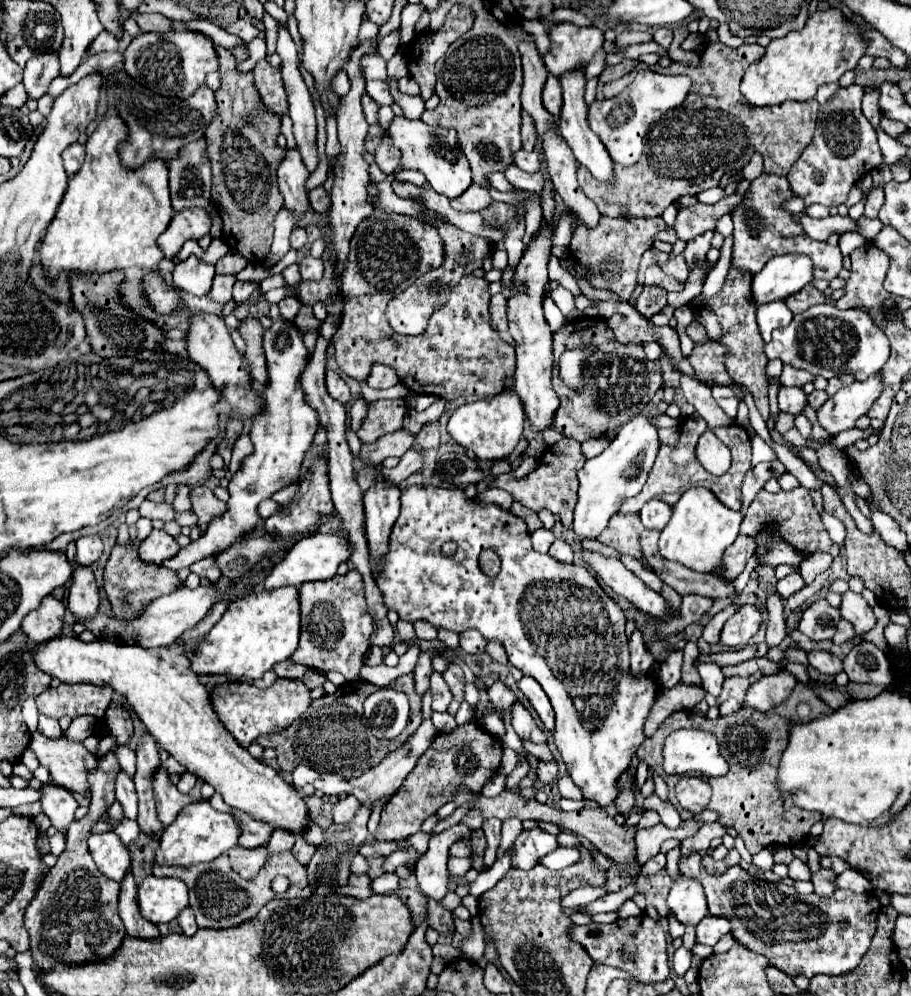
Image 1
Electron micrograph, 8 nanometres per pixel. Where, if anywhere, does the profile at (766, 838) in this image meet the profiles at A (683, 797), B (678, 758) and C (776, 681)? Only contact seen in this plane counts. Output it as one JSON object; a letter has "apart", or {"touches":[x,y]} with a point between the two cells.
{"A":{"touches":[710,795]},"B":{"touches":[727,763]},"C":{"touches":[772,707]}}

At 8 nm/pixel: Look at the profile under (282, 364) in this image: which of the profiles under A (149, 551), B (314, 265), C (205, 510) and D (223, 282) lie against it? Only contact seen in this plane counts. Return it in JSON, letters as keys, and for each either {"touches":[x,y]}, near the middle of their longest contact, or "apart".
{"A":{"touches":[170,557]},"B":"apart","C":{"touches":[216,515]},"D":"apart"}

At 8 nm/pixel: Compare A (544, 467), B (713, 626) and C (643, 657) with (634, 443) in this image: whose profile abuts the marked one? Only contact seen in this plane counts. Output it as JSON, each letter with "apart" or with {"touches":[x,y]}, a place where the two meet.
{"A":{"touches":[572,514]},"B":"apart","C":"apart"}

